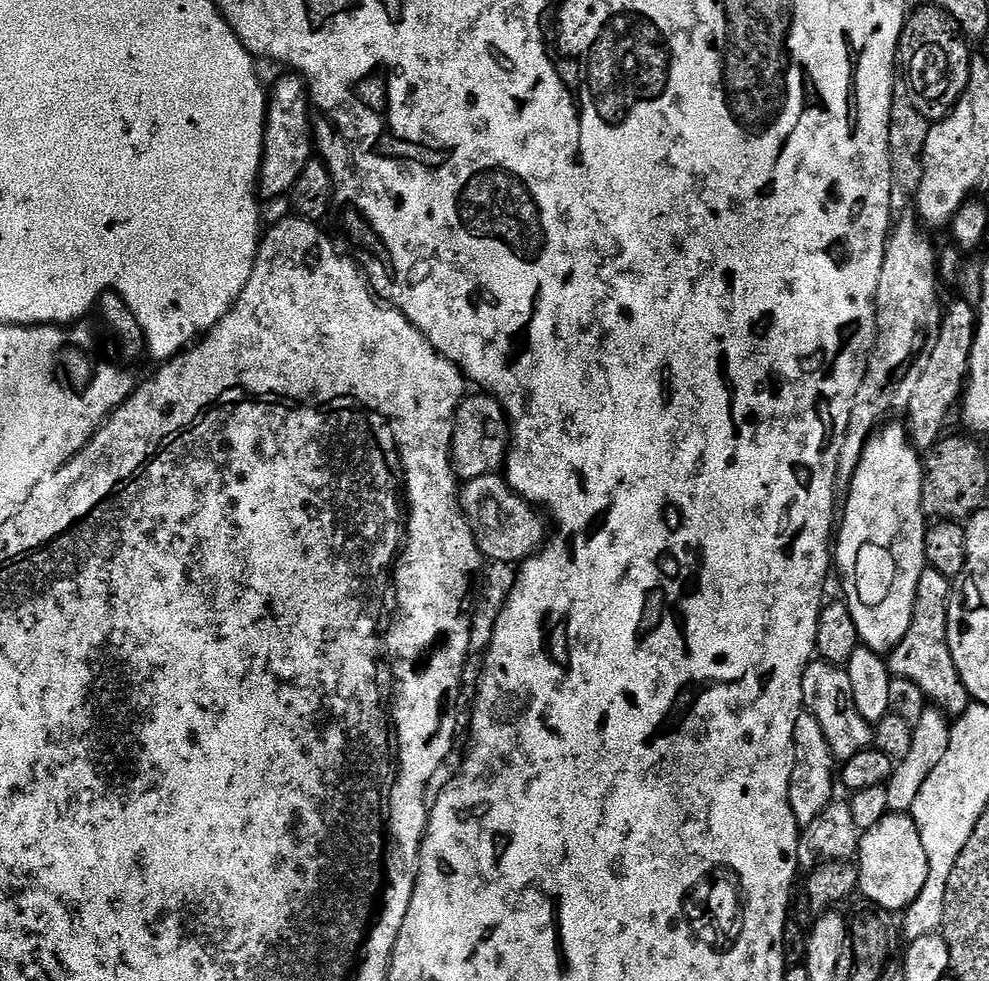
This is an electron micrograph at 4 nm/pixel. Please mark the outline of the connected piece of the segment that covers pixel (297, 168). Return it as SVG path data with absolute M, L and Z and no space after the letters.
M287 74L266 96L264 118L264 160L260 163L258 192L264 196L287 197L298 174L314 156L314 136L310 131L310 101L307 87L299 75Z

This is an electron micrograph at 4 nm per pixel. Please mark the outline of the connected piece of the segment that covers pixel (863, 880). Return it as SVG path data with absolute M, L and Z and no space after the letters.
M889 811L876 825L864 830L858 849L858 867L859 894L888 912L900 914L908 909L922 892L928 872L926 846L922 846L918 826L911 815Z

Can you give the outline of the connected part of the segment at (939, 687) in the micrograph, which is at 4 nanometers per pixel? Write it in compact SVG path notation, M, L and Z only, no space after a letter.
M926 566L919 576L912 607L912 624L898 647L889 652L886 663L891 677L904 678L916 684L927 699L952 718L958 718L972 702L953 664L948 642L948 596L950 580Z

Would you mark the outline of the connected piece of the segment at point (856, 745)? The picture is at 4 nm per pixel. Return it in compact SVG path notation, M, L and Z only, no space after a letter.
M821 658L813 659L802 678L802 694L804 708L818 720L826 742L837 761L849 760L854 754L873 747L873 725L855 709L850 678L841 665L830 664Z

